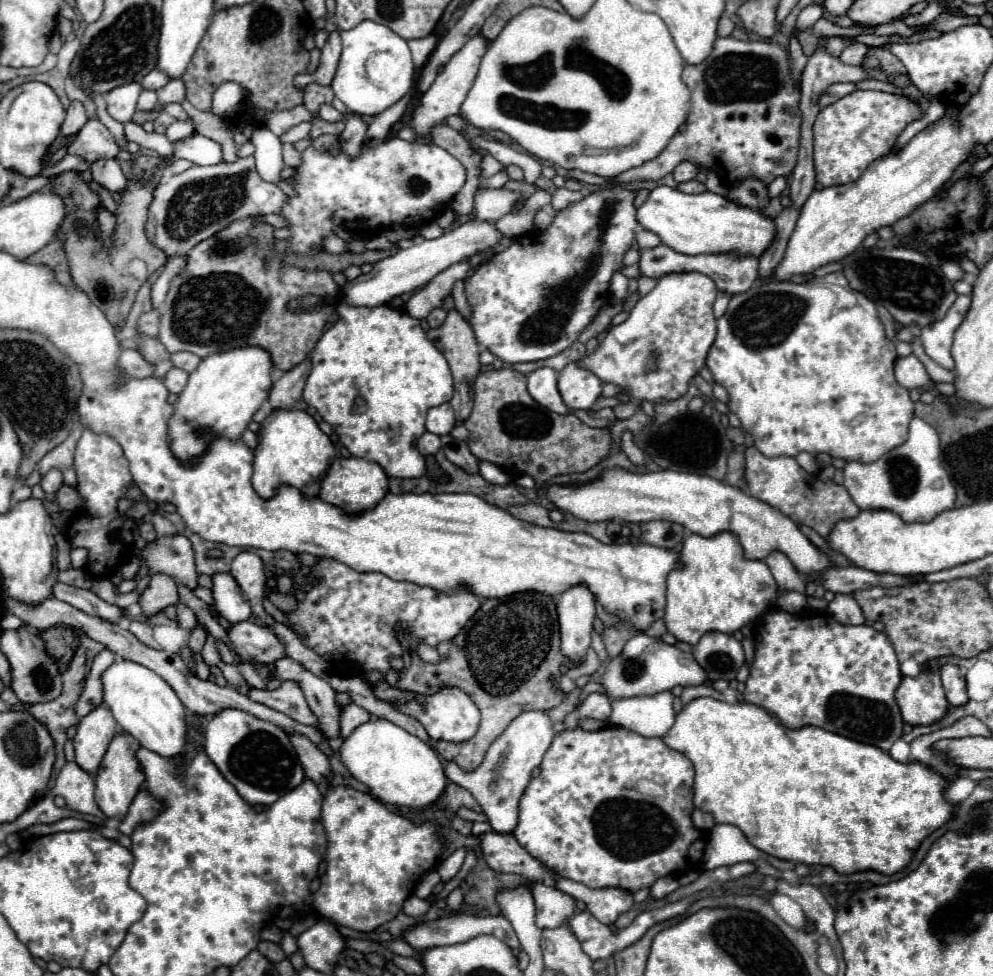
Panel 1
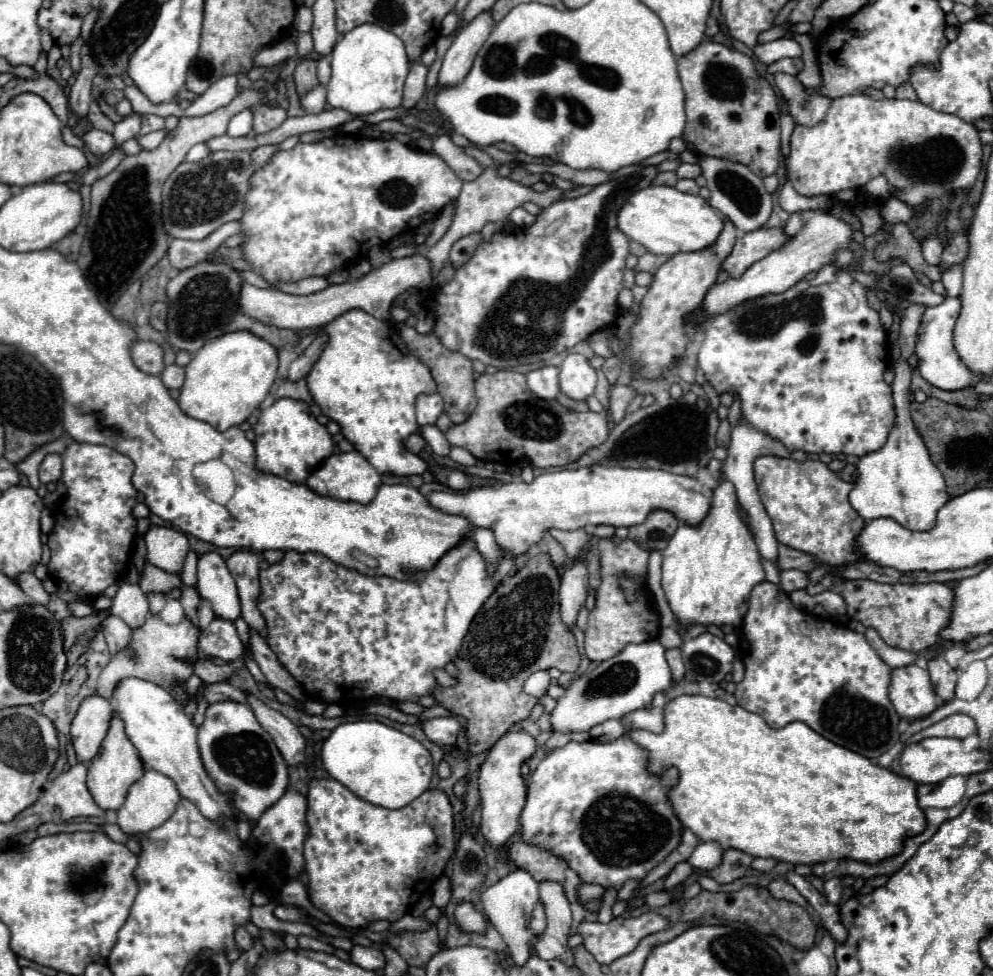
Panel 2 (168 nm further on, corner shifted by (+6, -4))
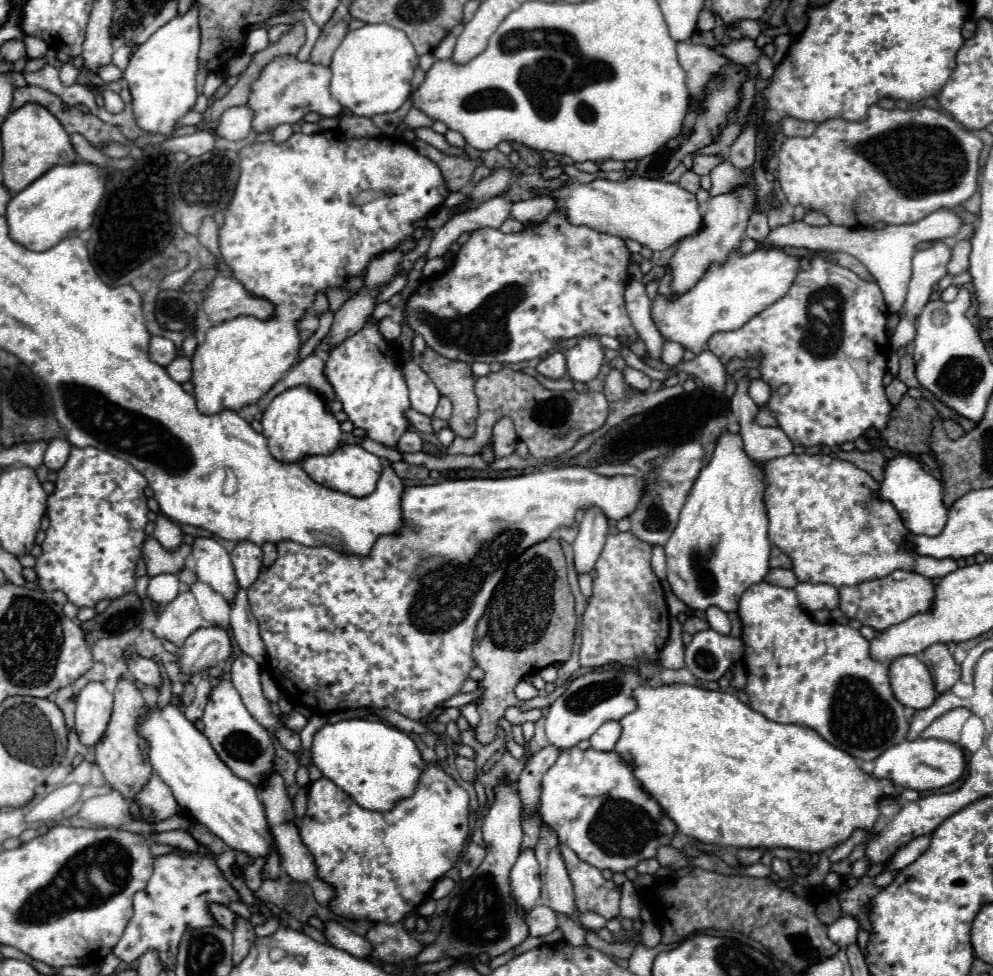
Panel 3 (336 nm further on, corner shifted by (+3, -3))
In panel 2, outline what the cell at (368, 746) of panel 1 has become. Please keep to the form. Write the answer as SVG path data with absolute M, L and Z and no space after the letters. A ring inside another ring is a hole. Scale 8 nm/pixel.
M351 721L337 725L321 743L321 761L333 779L343 783L363 801L385 809L409 805L429 789L433 775L429 751L413 737L379 721Z

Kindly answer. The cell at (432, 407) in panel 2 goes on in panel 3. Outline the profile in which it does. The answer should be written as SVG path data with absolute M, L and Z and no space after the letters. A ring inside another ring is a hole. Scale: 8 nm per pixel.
M404 362L402 370L408 380L412 408L418 410L420 414L432 416L438 406L438 400L440 400L440 392L436 388L436 384L432 384L432 380L422 372L418 362Z

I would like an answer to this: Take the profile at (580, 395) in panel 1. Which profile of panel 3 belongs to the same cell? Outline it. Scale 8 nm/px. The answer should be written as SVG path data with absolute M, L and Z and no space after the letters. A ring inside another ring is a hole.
M596 336L580 338L580 342L566 352L568 376L574 382L588 384L598 376L602 364L604 364L604 354Z

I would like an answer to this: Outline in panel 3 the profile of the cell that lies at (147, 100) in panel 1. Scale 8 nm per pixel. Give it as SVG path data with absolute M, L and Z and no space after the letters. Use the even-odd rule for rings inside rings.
M94 90L94 92L98 92L98 94L102 94L104 96L104 108L108 110L108 112L122 112L124 110L124 102L122 102L122 98L116 94L116 92L110 92L110 90Z

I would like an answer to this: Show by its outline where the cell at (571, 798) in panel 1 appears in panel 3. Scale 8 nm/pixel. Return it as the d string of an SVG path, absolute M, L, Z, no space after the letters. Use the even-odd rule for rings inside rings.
M578 746L570 748L570 750L562 750L558 760L554 762L554 766L544 774L542 778L542 794L540 794L540 806L538 806L538 814L542 818L542 824L546 824L562 844L566 844L568 848L572 848L576 852L576 856L588 864L592 864L594 868L598 870L612 870L612 872L626 872L628 868L636 868L640 860L648 860L648 858L654 858L658 848L660 846L668 846L676 834L676 824L668 818L668 814L662 810L662 806L640 786L640 782L636 780L634 772L632 772L632 766L626 764L622 760L622 756L618 752L600 752L600 750L594 750L594 748L588 748L588 750L580 750Z

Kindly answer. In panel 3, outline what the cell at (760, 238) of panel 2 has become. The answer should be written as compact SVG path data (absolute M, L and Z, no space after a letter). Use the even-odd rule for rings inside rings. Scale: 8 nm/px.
M940 208L916 224L902 226L884 226L880 230L864 230L864 228L846 228L846 226L810 226L806 222L790 222L770 230L770 234L760 242L772 248L808 248L808 250L824 250L824 252L846 252L858 258L876 278L888 312L900 312L906 300L906 288L912 276L912 256L920 242L934 242L948 236L954 236L960 228L960 218L948 210Z

